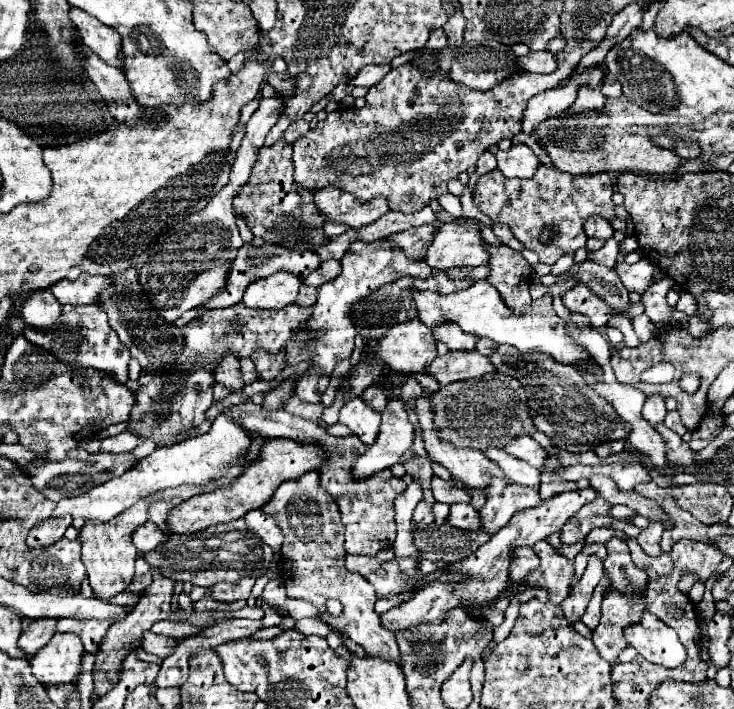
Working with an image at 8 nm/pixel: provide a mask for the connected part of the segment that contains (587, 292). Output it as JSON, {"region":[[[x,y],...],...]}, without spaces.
{"region":[[[578,283],[574,289],[564,293],[562,301],[572,313],[588,315],[596,329],[606,327],[610,317],[616,315],[616,311],[606,301],[602,301],[592,289],[588,289],[584,283]]]}

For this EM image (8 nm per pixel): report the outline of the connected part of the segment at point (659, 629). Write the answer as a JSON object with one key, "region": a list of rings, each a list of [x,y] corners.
{"region":[[[642,613],[638,623],[624,629],[624,635],[626,643],[652,663],[674,669],[686,661],[686,651],[676,631],[652,613]]]}

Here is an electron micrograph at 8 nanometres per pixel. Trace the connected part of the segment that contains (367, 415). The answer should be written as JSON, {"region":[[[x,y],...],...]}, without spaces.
{"region":[[[342,379],[340,387],[344,389],[346,405],[340,411],[340,423],[344,423],[354,435],[358,435],[362,443],[372,445],[380,431],[380,415],[376,411],[370,411],[370,407],[364,407],[364,401],[360,397],[350,399],[346,385],[346,379]]]}

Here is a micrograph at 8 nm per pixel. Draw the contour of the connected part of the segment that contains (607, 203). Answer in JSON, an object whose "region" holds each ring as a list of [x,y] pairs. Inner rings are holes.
{"region":[[[540,165],[540,171],[532,179],[508,179],[498,169],[482,175],[472,191],[474,205],[488,215],[496,223],[506,223],[514,237],[540,255],[540,263],[554,265],[558,257],[566,253],[576,253],[578,249],[586,247],[586,233],[584,233],[584,219],[588,215],[602,215],[604,219],[614,217],[614,203],[612,203],[612,179],[608,173],[592,173],[592,175],[570,175],[556,171],[554,167]],[[546,227],[556,227],[556,237],[550,245],[538,241],[538,233]]]}

